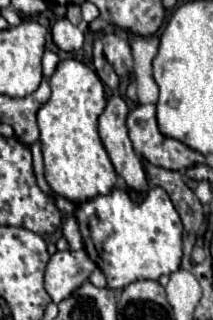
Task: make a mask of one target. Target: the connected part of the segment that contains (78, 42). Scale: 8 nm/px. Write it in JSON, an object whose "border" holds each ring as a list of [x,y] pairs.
{"border":[[[66,17],[64,19],[58,19],[54,23],[52,37],[54,37],[56,47],[62,49],[62,51],[66,51],[66,53],[78,51],[84,45],[84,33],[76,25],[72,25]]]}

